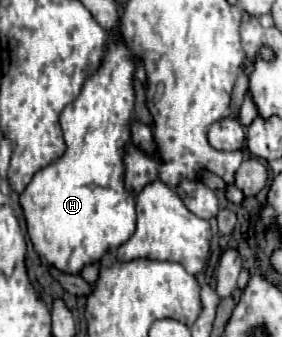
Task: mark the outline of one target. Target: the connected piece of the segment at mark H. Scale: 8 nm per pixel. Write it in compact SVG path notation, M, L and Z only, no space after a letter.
M110 44L106 58L96 74L92 74L80 96L68 104L60 116L66 152L60 160L48 164L26 186L20 194L20 206L26 218L26 230L34 252L44 260L48 266L60 272L80 274L84 264L98 262L104 254L124 244L136 230L136 210L134 210L134 196L124 188L124 144L130 142L130 122L134 118L134 62L132 62L130 48L122 44Z

